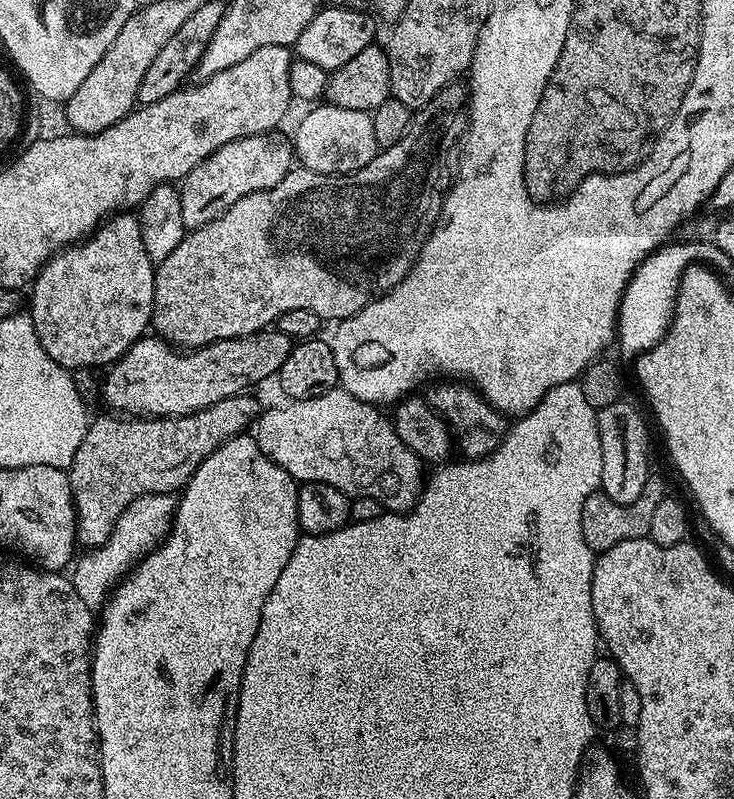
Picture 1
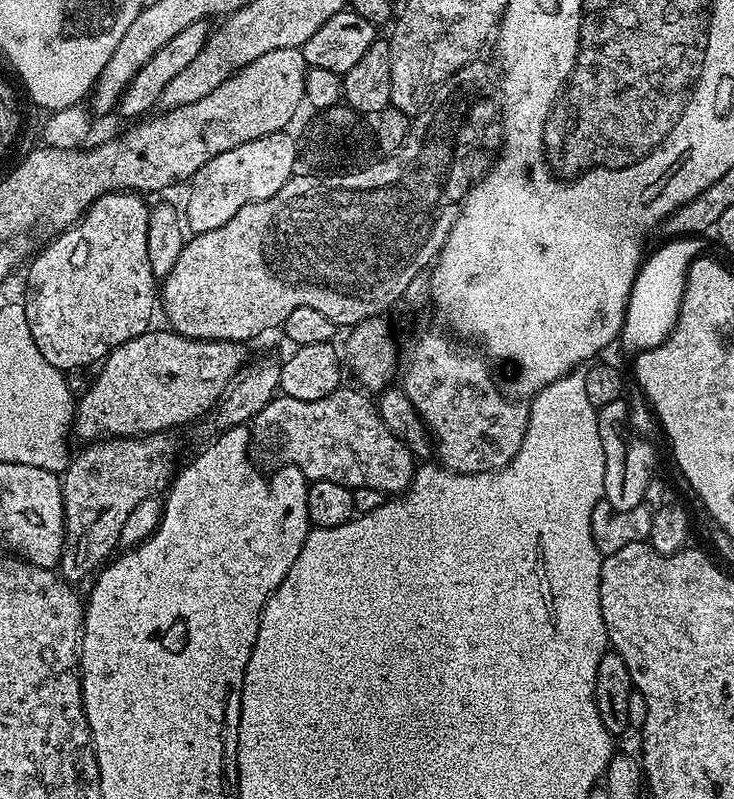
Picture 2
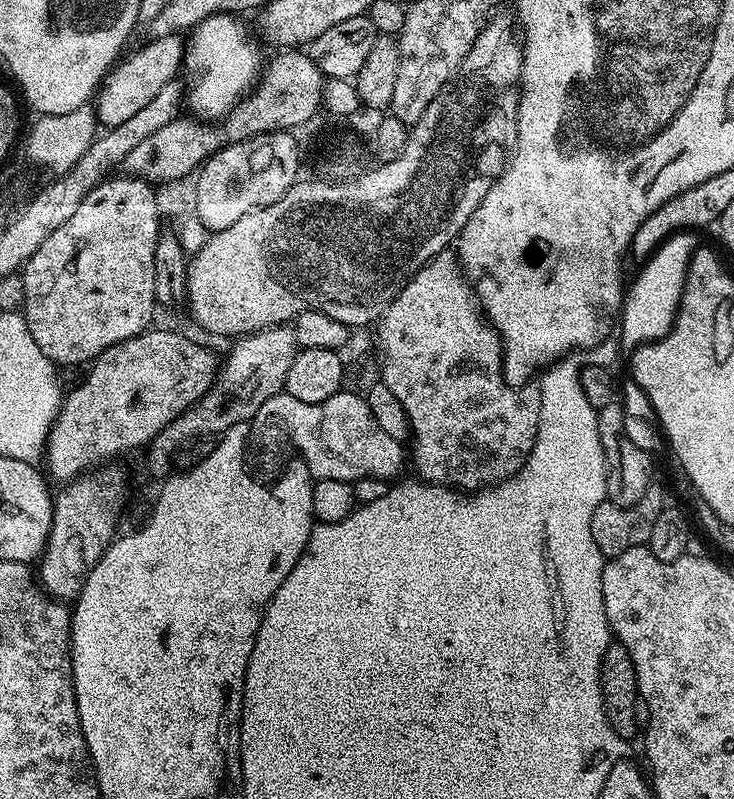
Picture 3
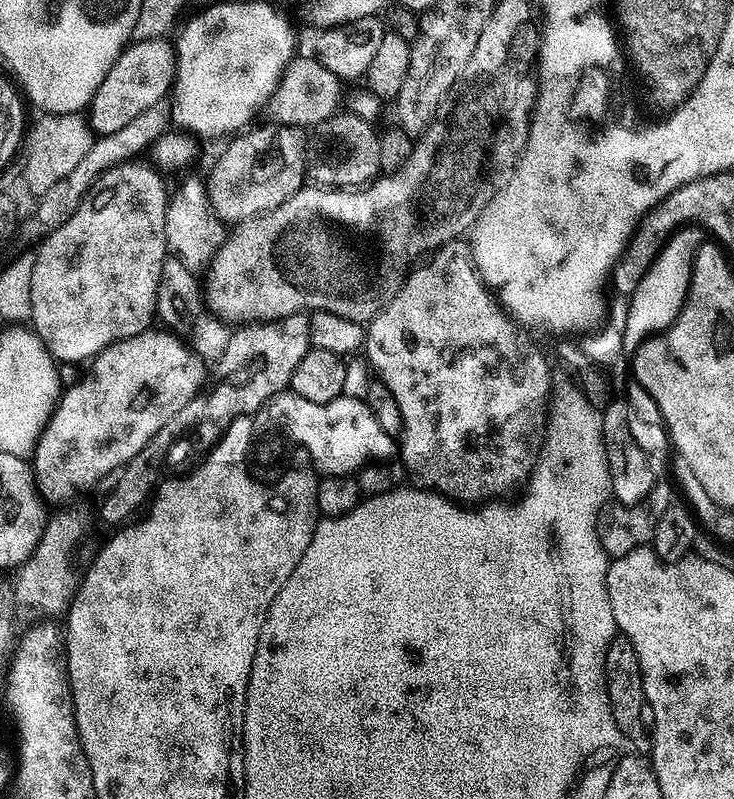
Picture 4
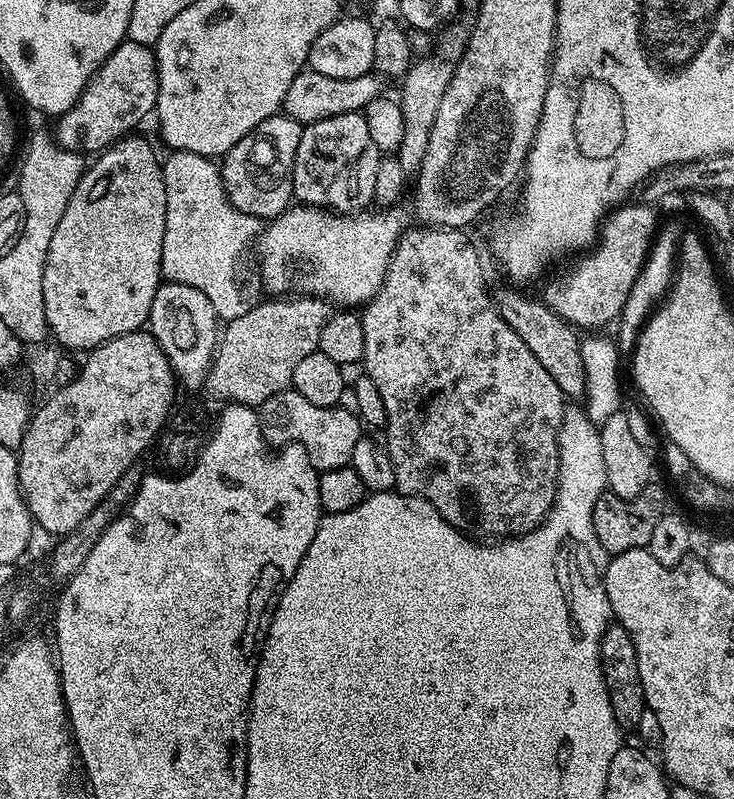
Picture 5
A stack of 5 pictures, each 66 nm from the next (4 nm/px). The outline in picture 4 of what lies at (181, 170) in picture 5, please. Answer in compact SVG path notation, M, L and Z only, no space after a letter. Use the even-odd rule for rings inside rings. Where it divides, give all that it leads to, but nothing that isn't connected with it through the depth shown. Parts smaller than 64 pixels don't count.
M188 176L175 189L171 189L166 210L166 242L168 251L182 266L199 270L207 269L224 245L226 239L225 221L217 216L212 203L208 200L208 185L203 179Z

